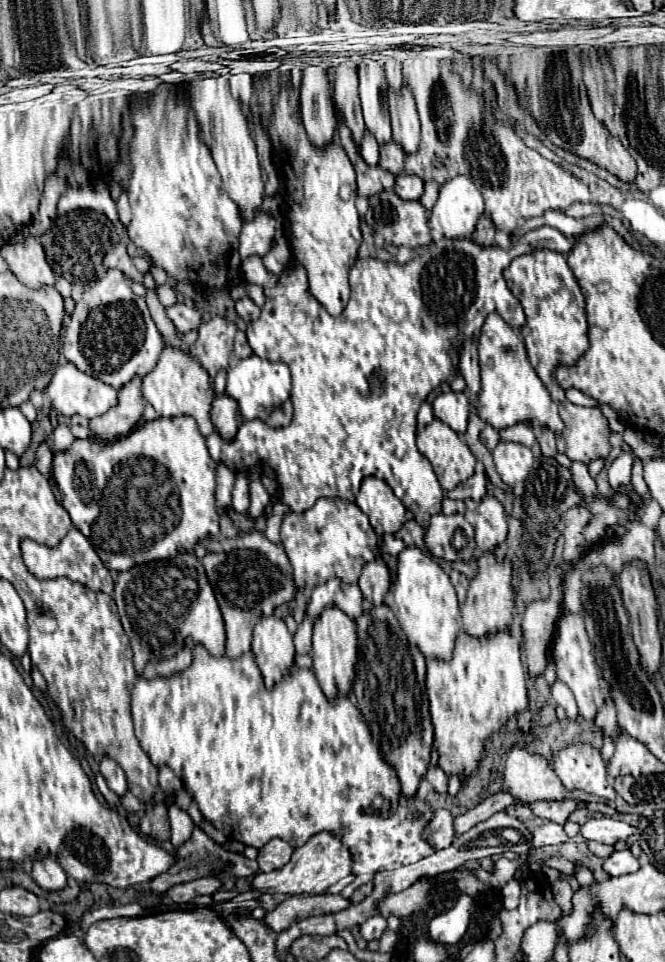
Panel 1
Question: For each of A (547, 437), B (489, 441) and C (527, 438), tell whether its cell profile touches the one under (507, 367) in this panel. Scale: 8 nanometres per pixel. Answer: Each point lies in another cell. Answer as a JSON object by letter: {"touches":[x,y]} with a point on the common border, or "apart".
{"A":{"touches":[546,428]},"B":{"touches":[491,426]},"C":{"touches":[511,426]}}

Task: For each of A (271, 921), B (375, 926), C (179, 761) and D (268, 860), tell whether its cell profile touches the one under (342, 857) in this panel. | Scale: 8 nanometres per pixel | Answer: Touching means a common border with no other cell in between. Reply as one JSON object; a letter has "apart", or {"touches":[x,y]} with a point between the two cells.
{"A":{"touches":[306,895]},"B":"apart","C":{"touches":[334,836]},"D":{"touches":[281,866]}}

